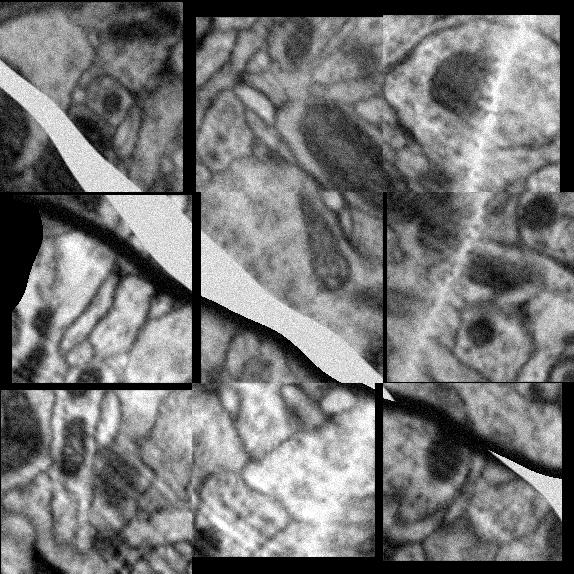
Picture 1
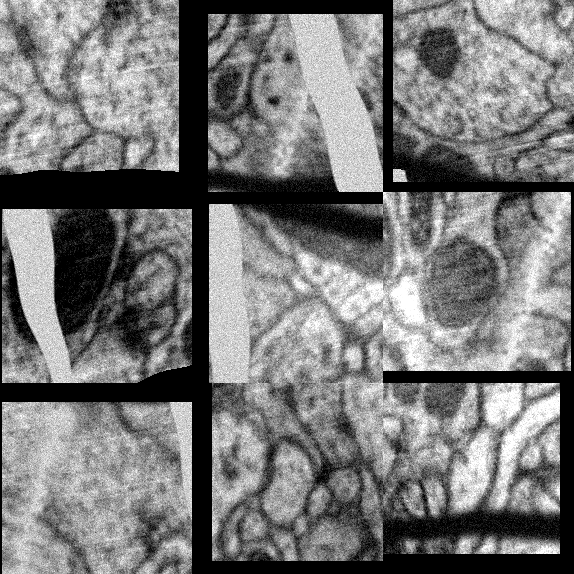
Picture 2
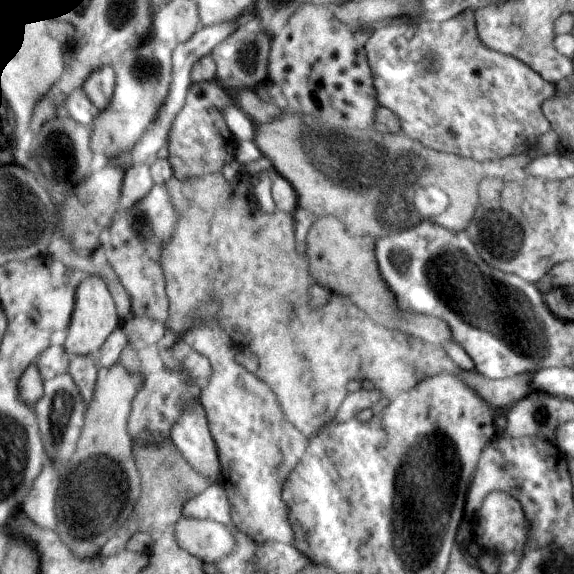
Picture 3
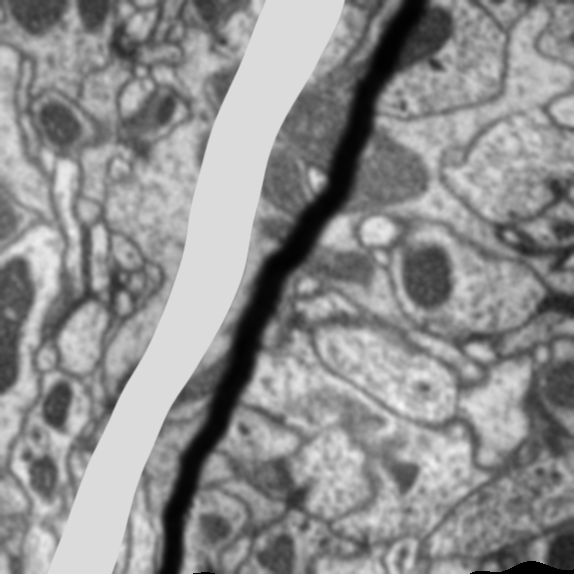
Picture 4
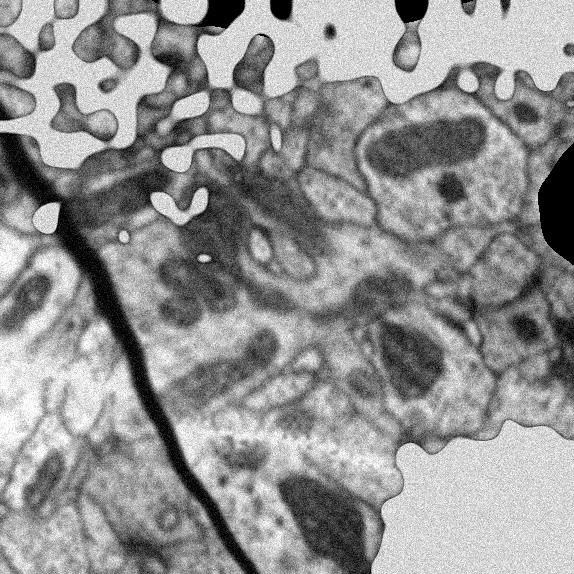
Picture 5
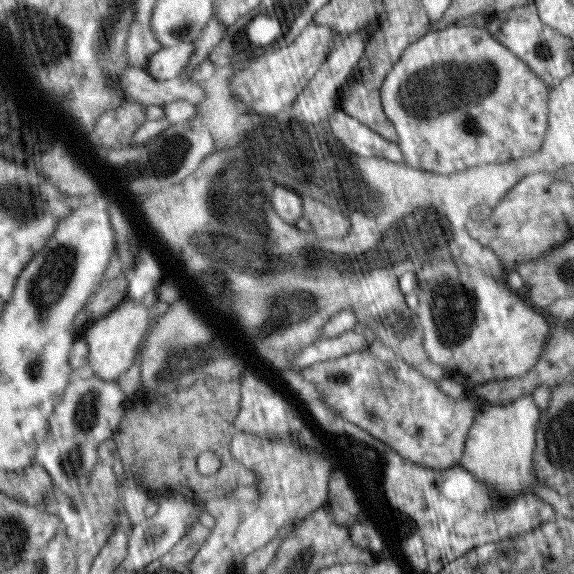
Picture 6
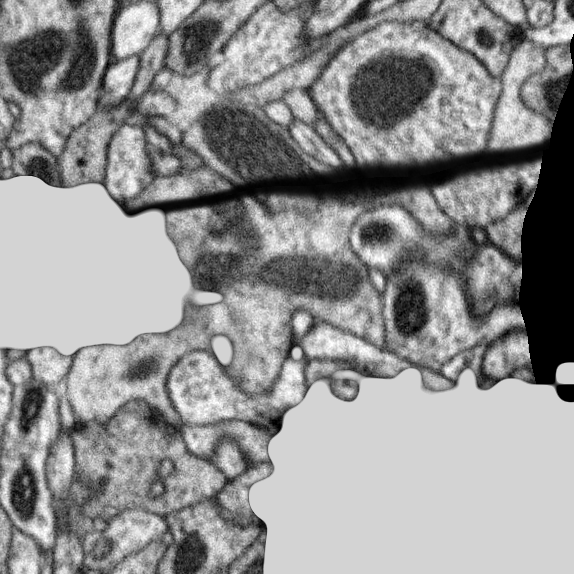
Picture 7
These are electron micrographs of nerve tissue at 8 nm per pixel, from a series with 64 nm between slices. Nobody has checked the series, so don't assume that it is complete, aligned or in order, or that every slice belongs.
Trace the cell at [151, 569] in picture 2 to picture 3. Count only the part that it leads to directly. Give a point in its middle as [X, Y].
[365, 399]

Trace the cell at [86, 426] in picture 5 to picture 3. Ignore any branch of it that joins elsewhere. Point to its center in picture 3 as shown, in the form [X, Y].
[96, 320]

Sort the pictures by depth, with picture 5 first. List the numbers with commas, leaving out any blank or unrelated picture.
5, 6, 4, 7, 1, 2, 3

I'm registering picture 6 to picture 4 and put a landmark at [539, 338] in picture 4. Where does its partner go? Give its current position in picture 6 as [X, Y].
[544, 391]

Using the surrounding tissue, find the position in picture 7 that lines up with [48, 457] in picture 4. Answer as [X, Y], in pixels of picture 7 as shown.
[27, 472]

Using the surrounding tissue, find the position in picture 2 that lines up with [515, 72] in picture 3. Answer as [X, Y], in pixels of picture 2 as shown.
[511, 55]

